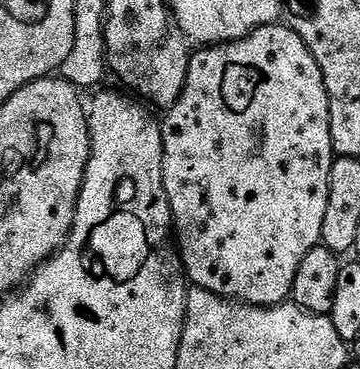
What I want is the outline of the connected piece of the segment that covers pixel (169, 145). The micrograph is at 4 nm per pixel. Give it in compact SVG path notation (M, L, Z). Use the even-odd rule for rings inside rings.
M271 25L256 29L250 35L231 43L219 43L198 49L188 59L186 84L182 96L174 106L165 112L166 120L161 120L162 128L162 184L170 202L172 231L176 236L176 251L185 278L194 287L202 287L236 303L249 303L251 307L275 307L290 299L292 281L304 253L322 242L324 213L328 213L328 193L330 192L330 170L335 161L334 146L330 136L330 102L320 73L320 65L304 45L293 26Z

